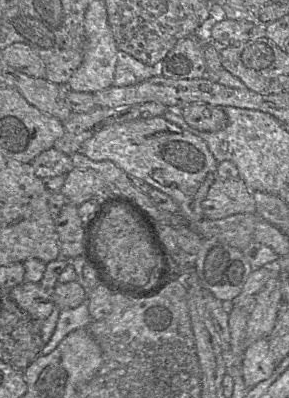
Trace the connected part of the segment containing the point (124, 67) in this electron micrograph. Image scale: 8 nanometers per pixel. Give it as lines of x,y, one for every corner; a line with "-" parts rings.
119,50
113,79
113,85
118,87
138,84
158,74
157,66
150,66
137,60
127,52

